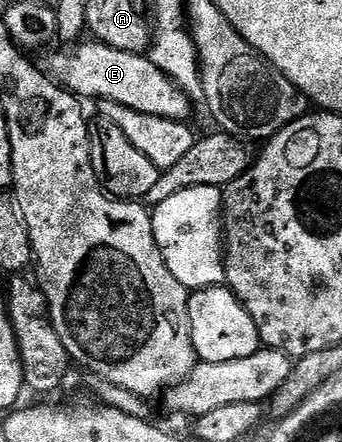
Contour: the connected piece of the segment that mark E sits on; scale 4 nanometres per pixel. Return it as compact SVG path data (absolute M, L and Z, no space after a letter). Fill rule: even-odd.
M88 40L80 45L72 48L77 50L72 50L69 54L54 55L52 70L50 69L51 77L77 98L96 98L100 102L122 104L126 108L134 108L134 112L175 122L188 122L191 119L193 103L188 95L158 69L151 57L122 52L95 40Z

